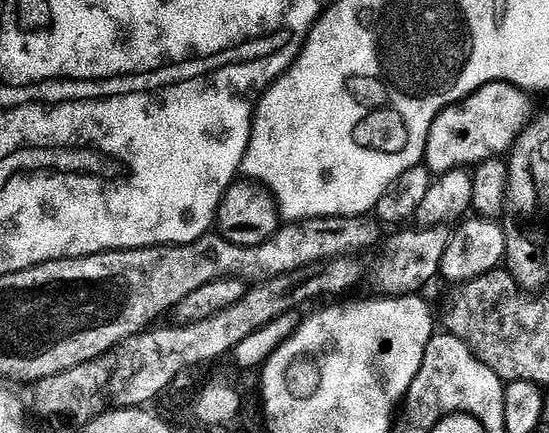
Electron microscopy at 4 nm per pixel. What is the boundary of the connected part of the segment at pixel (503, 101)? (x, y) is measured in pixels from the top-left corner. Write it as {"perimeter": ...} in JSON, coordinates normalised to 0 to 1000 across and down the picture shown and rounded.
{"perimeter":[[[885,194],[836,240],[811,252],[785,293],[774,386],[789,402],[851,393],[883,370],[914,363],[914,351],[931,339],[936,344],[969,275],[967,231],[960,222],[965,219],[954,206],[934,194]]]}

